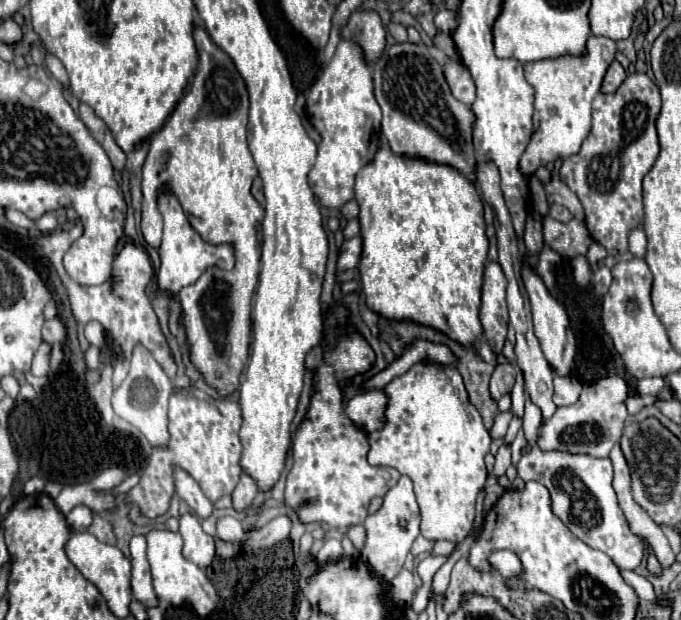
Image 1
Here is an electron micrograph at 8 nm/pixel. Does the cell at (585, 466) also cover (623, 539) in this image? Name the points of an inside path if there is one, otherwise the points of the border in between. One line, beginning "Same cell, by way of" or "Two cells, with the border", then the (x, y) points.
Same cell, by way of (609, 517)

